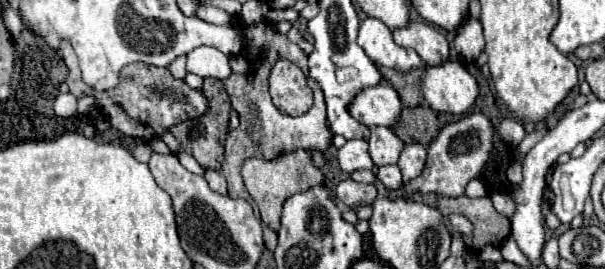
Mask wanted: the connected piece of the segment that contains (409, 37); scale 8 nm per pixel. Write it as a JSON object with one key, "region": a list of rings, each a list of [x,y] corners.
{"region":[[[410,22],[406,28],[392,30],[396,44],[412,48],[426,64],[442,64],[448,60],[446,38],[426,22]]]}

